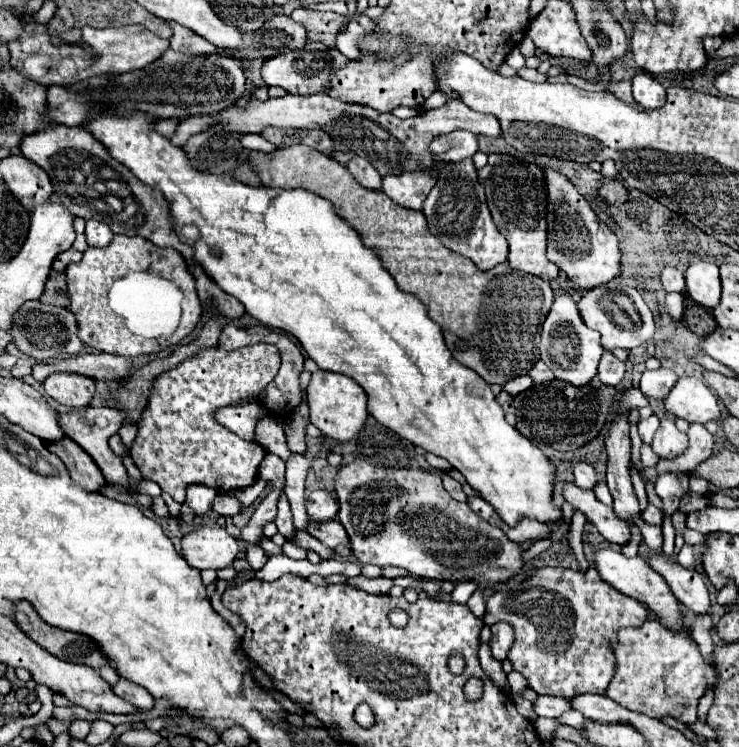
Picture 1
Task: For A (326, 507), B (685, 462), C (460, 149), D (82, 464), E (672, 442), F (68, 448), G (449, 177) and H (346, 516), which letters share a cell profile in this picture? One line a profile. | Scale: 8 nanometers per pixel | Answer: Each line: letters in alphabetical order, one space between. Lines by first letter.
A
B
C
D F
E
G
H

